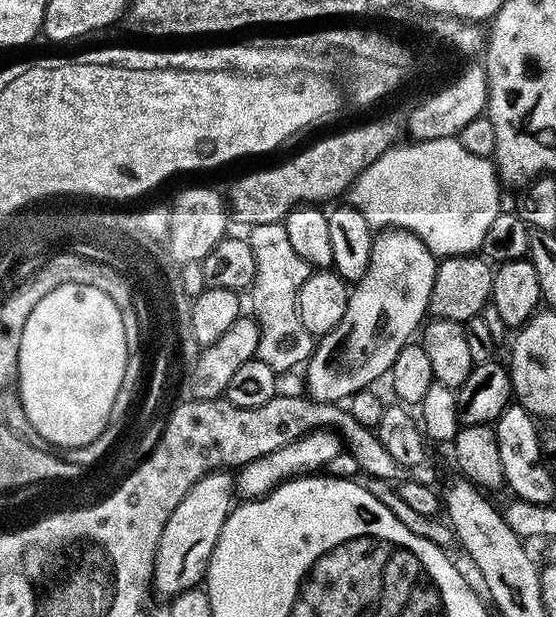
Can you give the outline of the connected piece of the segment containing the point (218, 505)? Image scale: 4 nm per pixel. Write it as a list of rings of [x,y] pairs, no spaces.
[[[222,470],[220,472],[211,472],[203,477],[197,485],[179,502],[179,510],[171,514],[167,522],[167,530],[163,530],[161,539],[161,549],[157,552],[157,565],[153,567],[152,587],[161,596],[172,598],[183,594],[187,590],[198,587],[206,579],[209,571],[209,563],[215,554],[215,546],[223,534],[223,526],[229,521],[229,515],[232,514],[235,507],[235,476],[232,471]]]

